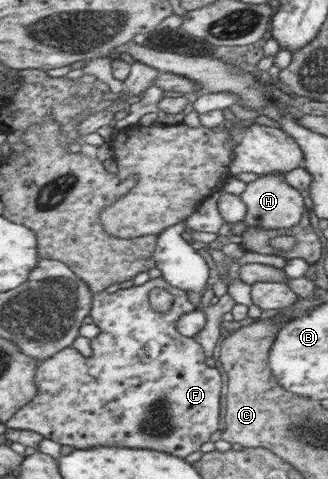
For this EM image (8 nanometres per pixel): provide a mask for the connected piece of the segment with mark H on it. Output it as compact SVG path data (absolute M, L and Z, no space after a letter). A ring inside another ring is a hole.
M281 172L275 174L261 174L255 180L248 182L239 195L246 207L243 223L247 228L261 228L262 230L287 229L295 227L303 212L303 198L298 190L291 188Z

